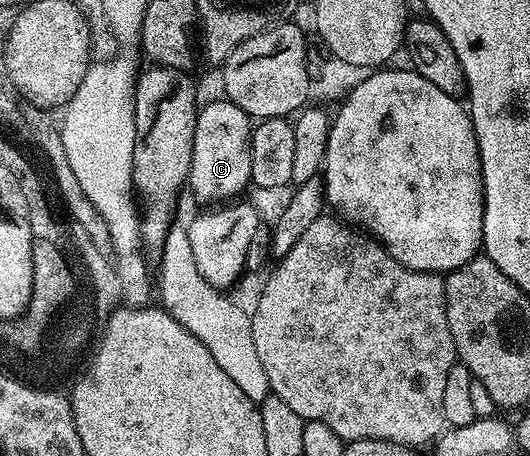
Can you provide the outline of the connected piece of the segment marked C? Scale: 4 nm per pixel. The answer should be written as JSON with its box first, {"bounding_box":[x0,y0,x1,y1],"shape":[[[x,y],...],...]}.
{"bounding_box":[189,98,252,206],"shape":[[[226,98],[211,100],[200,107],[197,114],[197,126],[193,134],[193,154],[191,155],[191,175],[189,177],[189,189],[199,200],[204,200],[204,205],[211,206],[216,202],[227,202],[235,196],[243,187],[248,187],[251,179],[251,129],[252,117],[247,115],[241,106]]]}

